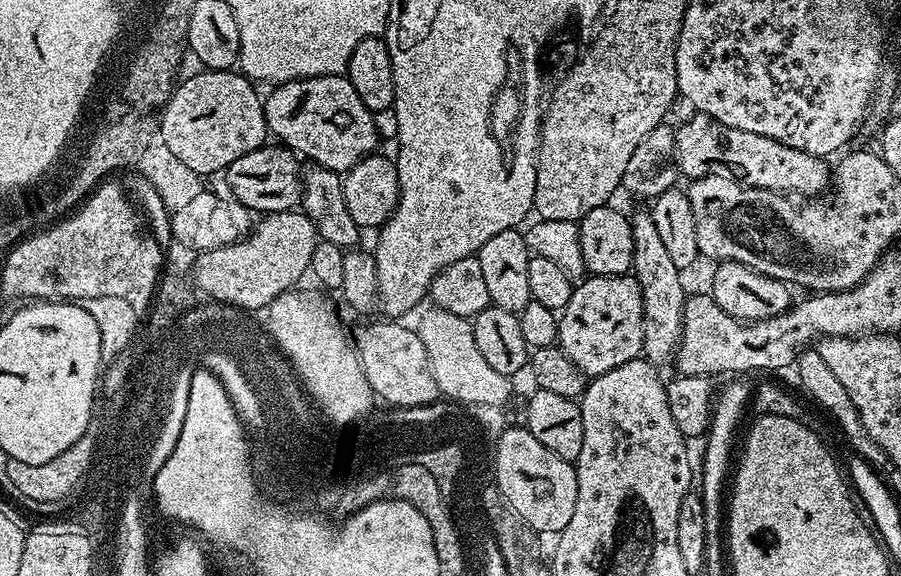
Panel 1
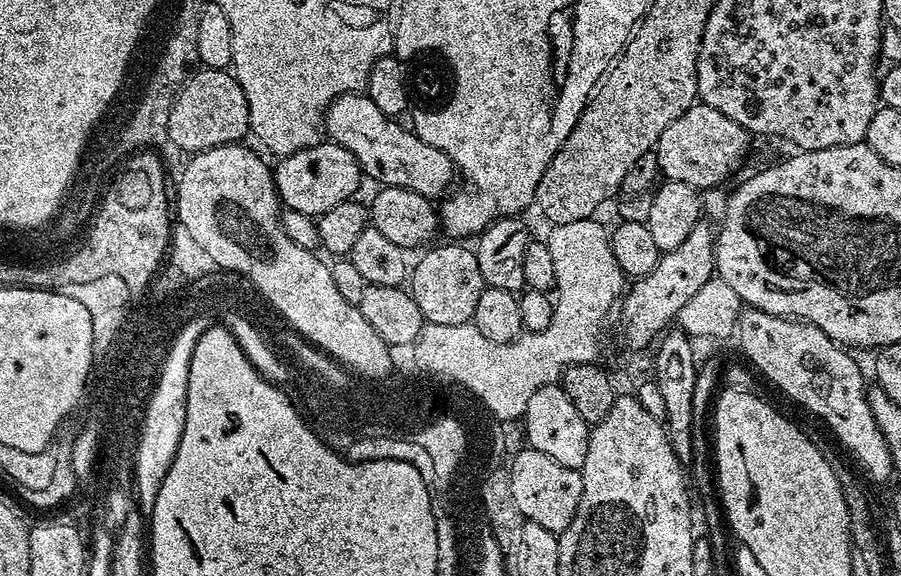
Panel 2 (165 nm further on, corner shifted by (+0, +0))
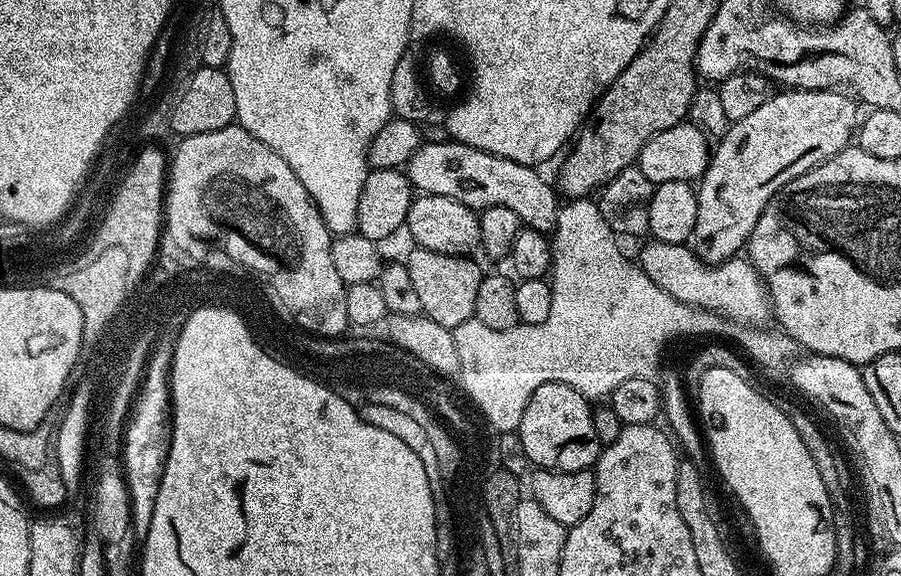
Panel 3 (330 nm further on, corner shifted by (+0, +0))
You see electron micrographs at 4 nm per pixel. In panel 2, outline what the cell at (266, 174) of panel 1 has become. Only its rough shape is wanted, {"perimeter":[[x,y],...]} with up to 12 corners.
{"perimeter":[[321,142],[277,159],[285,209],[313,218],[353,199],[360,163]]}

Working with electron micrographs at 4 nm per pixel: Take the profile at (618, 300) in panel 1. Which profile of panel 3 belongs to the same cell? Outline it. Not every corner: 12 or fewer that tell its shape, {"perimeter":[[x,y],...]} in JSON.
{"perimeter":[[769,95],[715,141],[691,243],[747,245],[791,180],[849,147],[857,101]]}

